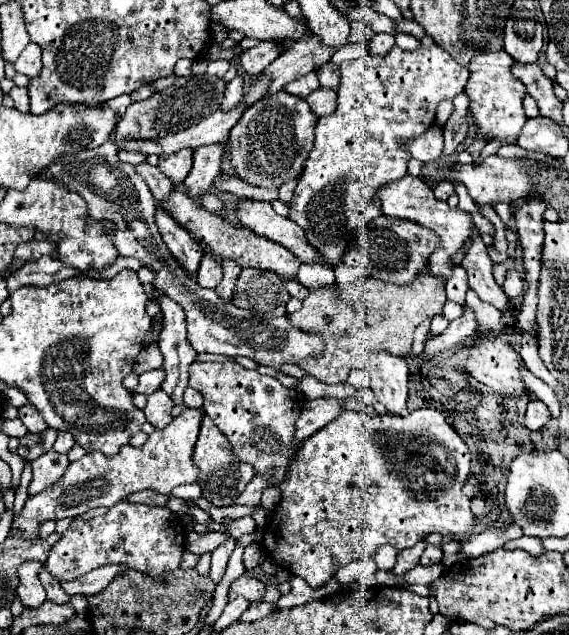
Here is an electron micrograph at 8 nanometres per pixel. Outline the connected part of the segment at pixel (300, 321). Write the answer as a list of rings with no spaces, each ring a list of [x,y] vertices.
[[[421,271],[421,277],[407,285],[391,285],[375,277],[357,279],[347,285],[331,285],[313,289],[303,307],[287,315],[289,323],[305,333],[321,335],[325,341],[323,355],[299,359],[297,365],[321,383],[343,383],[351,369],[367,365],[367,359],[377,351],[387,351],[397,357],[405,357],[413,343],[415,329],[429,317],[443,311],[445,283],[435,279],[431,271]]]

